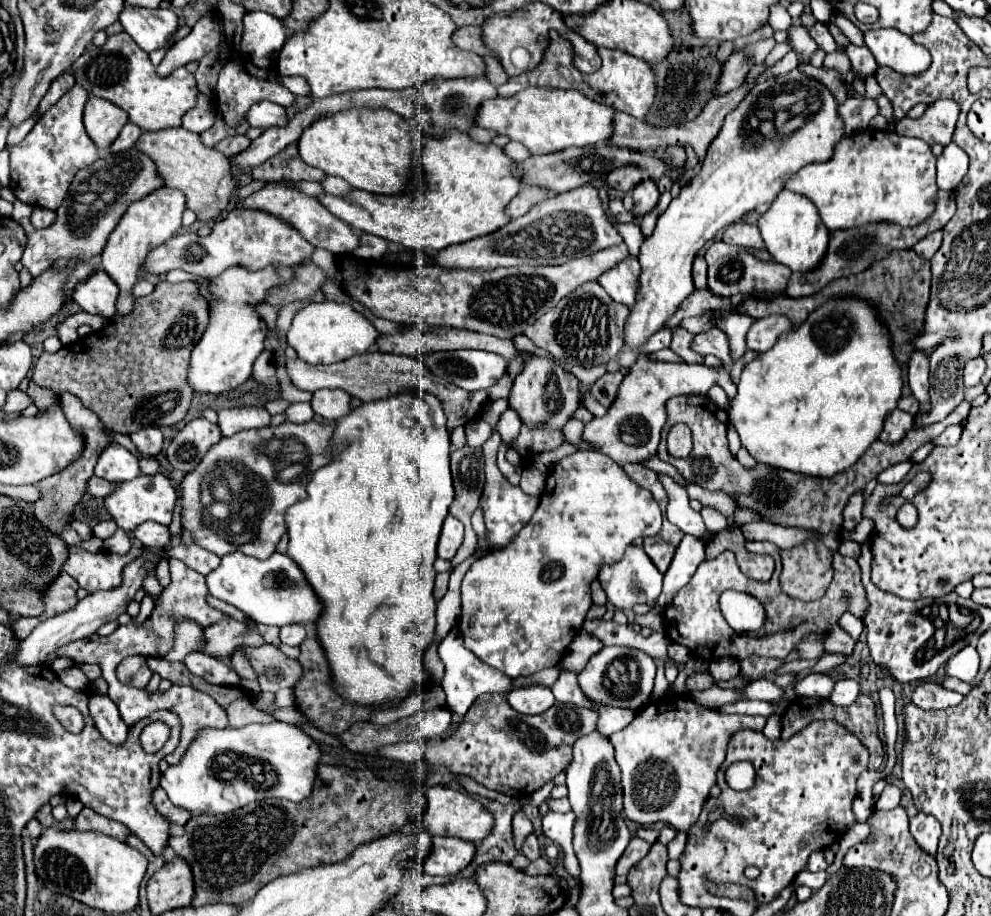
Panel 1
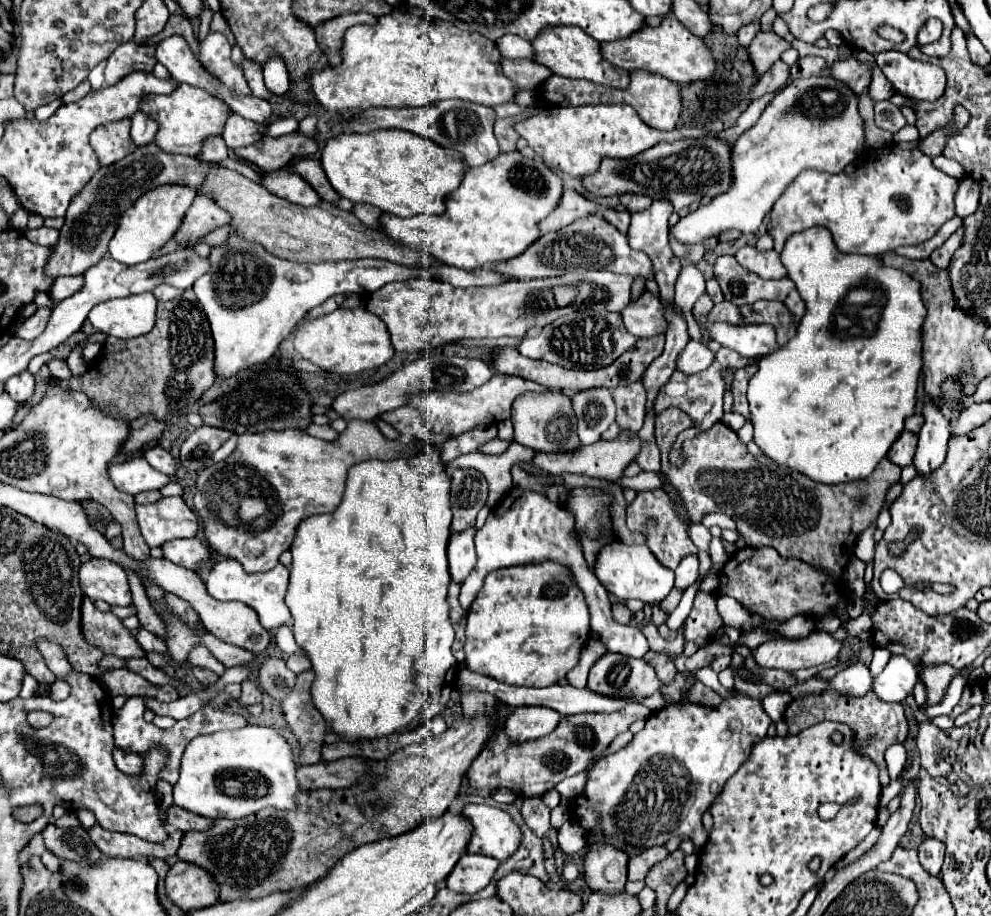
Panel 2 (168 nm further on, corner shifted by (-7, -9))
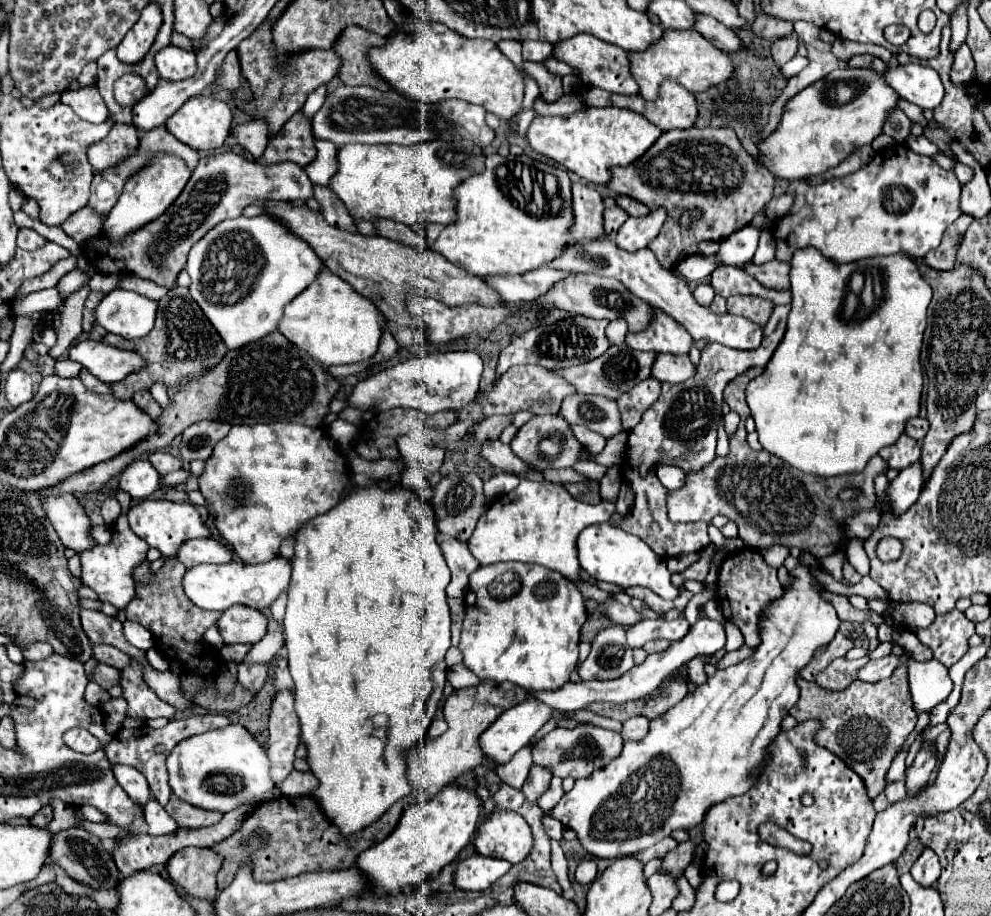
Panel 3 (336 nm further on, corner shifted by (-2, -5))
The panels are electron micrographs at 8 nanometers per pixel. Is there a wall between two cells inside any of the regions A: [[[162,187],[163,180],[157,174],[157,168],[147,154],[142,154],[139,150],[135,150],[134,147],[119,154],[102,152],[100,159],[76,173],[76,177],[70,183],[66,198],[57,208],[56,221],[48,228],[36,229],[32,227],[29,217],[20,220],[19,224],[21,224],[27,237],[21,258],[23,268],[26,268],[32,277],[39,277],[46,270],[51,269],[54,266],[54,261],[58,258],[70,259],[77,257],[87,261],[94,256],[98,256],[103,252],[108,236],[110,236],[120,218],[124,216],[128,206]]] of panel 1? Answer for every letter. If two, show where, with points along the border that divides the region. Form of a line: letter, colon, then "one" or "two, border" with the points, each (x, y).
A: one

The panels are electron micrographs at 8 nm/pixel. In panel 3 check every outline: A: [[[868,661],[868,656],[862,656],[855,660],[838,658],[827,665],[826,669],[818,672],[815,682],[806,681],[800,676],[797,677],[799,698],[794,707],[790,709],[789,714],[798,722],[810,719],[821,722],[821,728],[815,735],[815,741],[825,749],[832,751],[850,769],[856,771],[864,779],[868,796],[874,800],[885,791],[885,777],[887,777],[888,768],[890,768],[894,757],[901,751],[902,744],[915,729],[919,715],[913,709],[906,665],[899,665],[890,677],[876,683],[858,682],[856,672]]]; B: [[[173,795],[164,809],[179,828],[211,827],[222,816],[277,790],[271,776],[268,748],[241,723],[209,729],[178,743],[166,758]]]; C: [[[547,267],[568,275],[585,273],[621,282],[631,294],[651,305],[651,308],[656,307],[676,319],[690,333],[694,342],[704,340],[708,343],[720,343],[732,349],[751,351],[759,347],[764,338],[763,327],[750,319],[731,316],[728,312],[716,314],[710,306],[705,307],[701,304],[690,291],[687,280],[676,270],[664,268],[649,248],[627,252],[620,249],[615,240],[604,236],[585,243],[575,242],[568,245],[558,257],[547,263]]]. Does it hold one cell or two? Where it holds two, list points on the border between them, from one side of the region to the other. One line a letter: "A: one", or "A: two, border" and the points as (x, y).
A: two, border (855, 680), (840, 690), (831, 690), (815, 683)
B: two, border (173, 795), (176, 794), (182, 800), (199, 808), (218, 810), (224, 813)
C: one

